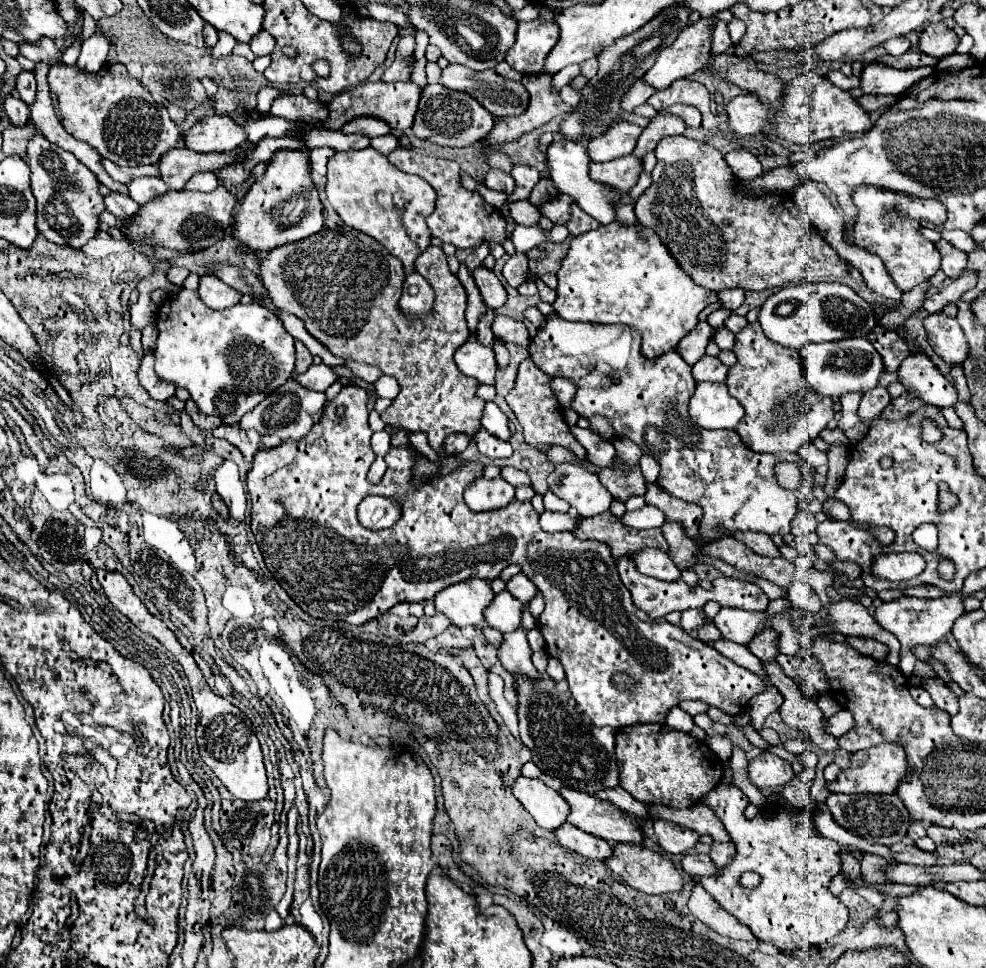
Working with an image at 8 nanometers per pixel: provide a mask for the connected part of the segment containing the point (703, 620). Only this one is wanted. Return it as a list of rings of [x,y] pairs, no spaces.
[[[688,609],[682,612],[682,624],[680,628],[686,630],[688,634],[696,636],[696,632],[708,624],[708,618],[704,615],[702,609]]]

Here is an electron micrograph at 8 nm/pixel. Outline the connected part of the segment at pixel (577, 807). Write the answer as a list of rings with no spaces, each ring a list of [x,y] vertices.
[[[560,788],[560,794],[570,806],[570,814],[566,820],[580,830],[608,842],[642,842],[642,832],[638,828],[640,820],[620,812],[614,804],[572,788]]]

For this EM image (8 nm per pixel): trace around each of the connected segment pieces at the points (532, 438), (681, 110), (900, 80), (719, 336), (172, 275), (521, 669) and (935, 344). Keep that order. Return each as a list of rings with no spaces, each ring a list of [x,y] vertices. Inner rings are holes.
[[[526,358],[520,366],[518,366],[518,376],[516,376],[516,382],[514,382],[514,388],[508,392],[506,396],[506,402],[508,406],[512,408],[512,412],[516,414],[518,422],[522,424],[524,428],[524,440],[538,448],[538,450],[546,450],[548,446],[552,444],[560,444],[560,446],[566,446],[570,450],[574,450],[576,456],[584,458],[586,450],[578,444],[578,440],[570,434],[564,418],[560,416],[560,404],[558,404],[558,398],[556,394],[552,392],[552,376],[540,372],[540,368],[530,360]],[[544,446],[544,448],[540,448]]]
[[[680,104],[678,108],[668,108],[668,110],[664,110],[664,112],[672,112],[672,114],[680,116],[680,118],[686,122],[686,126],[690,126],[690,128],[700,128],[700,126],[702,126],[702,114],[700,114],[700,110],[694,108],[694,106]]]
[[[866,64],[860,74],[860,88],[864,94],[902,94],[912,84],[922,80],[924,76],[932,74],[934,68],[908,68],[896,70],[884,64]]]
[[[722,326],[722,328],[716,332],[714,342],[718,344],[720,350],[732,350],[732,346],[734,346],[734,334],[732,334],[728,328]]]
[[[172,266],[170,270],[168,270],[168,280],[172,282],[172,284],[176,284],[176,286],[182,286],[182,282],[186,280],[186,276],[188,276],[190,272],[188,270],[184,270],[184,268],[178,268],[178,266]]]
[[[522,628],[520,632],[512,632],[512,636],[504,636],[504,644],[498,648],[498,658],[502,666],[516,678],[530,678],[538,680],[540,672],[534,668],[532,660],[532,650],[526,640],[526,630]]]
[[[942,312],[928,314],[924,318],[924,328],[928,332],[928,342],[934,352],[948,364],[964,364],[970,356],[970,346],[960,324]]]

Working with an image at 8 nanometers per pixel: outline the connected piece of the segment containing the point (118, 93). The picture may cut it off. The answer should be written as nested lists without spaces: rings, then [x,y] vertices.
[[[56,64],[50,68],[48,82],[58,98],[66,132],[120,166],[154,164],[168,148],[178,146],[180,134],[168,110],[126,72],[124,64],[104,64],[96,76],[80,72],[76,66]]]

